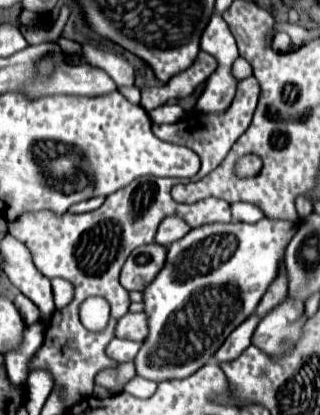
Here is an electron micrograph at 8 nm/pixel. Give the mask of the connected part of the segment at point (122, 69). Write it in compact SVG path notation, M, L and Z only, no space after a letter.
M89 44L83 46L83 54L87 56L89 64L105 70L115 80L117 86L133 86L135 72L133 72L133 66L125 58L119 58L111 52L103 52L103 50L89 46Z

